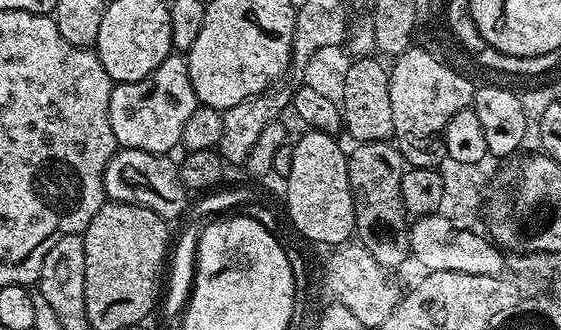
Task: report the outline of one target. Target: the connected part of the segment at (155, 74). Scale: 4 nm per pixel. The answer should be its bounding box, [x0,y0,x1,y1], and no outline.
[110,55,198,154]

